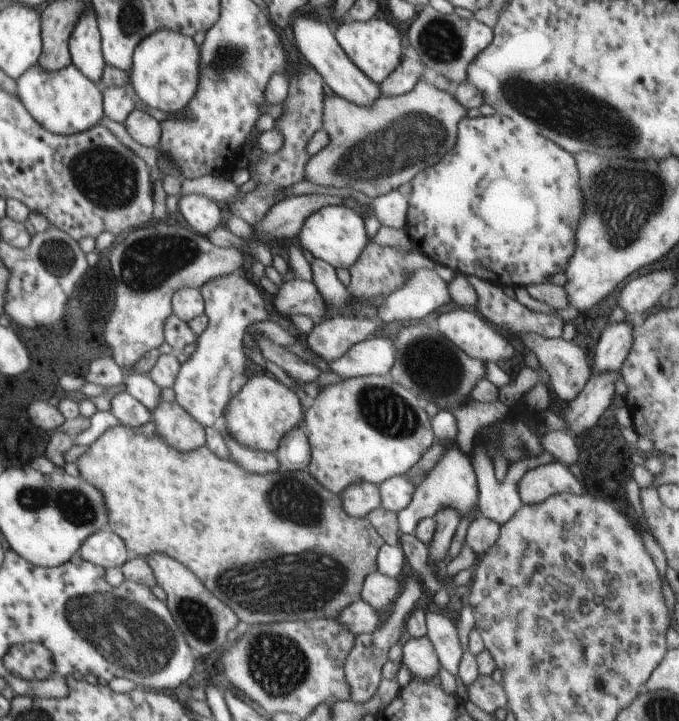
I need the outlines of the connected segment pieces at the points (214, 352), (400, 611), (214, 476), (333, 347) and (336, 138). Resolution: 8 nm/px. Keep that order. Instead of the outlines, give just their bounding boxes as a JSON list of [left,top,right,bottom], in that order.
[[172,271,270,427],[343,575,423,704],[77,419,385,626],[306,317,381,363],[305,77,467,198]]

